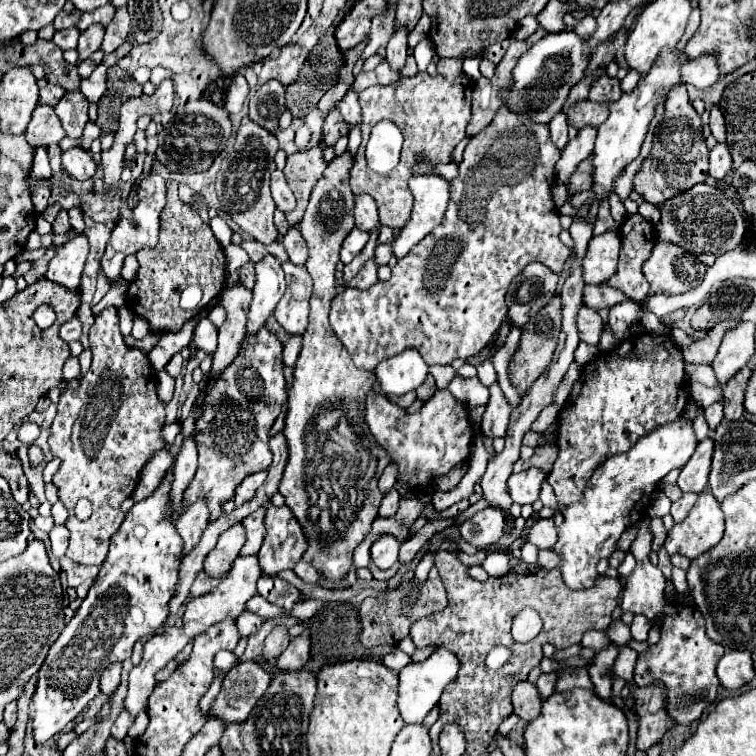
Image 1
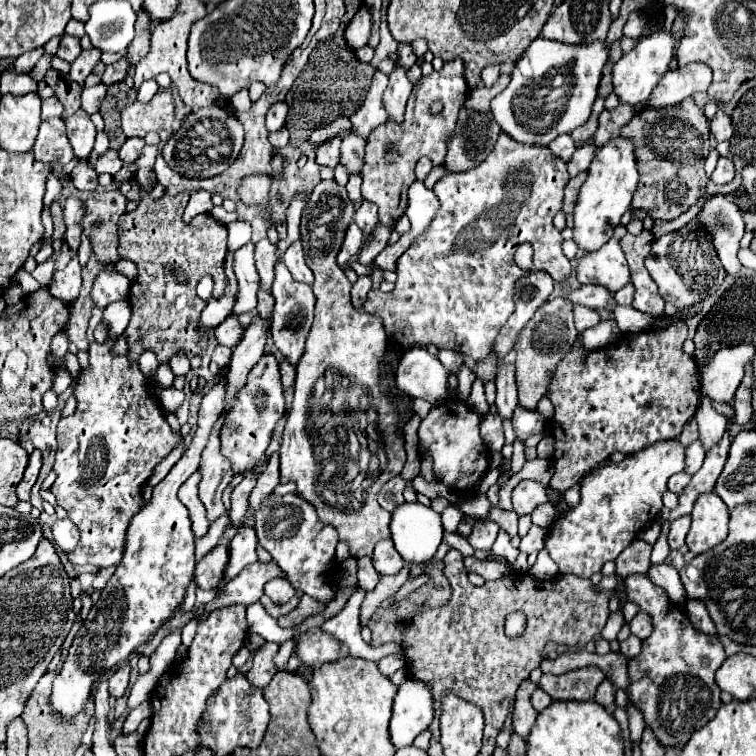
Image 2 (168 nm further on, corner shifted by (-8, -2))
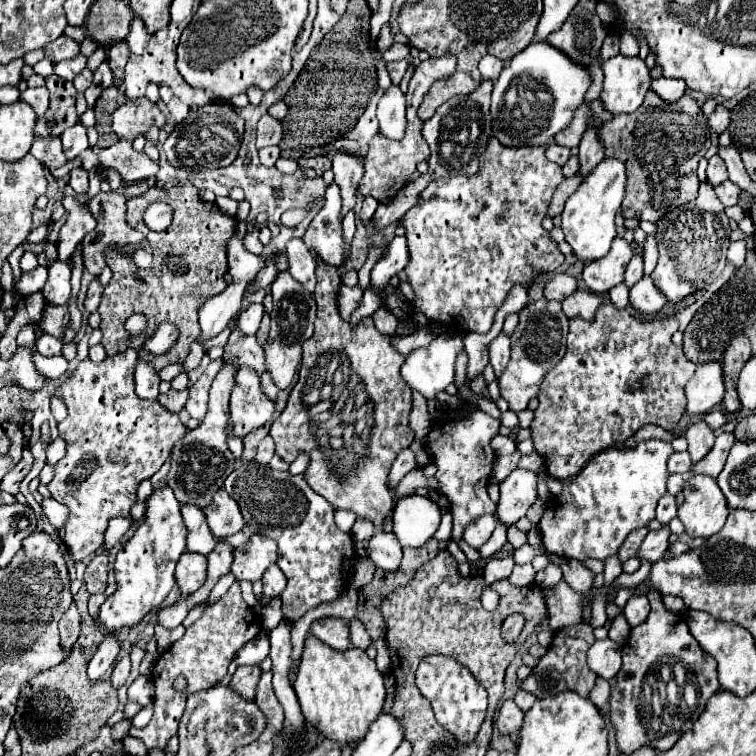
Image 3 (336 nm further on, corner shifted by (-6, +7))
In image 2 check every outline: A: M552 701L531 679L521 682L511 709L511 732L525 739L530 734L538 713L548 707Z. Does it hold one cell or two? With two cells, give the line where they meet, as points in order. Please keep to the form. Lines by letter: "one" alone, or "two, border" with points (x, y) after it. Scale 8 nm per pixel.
A: two, border (538, 687), (529, 696), (529, 702), (538, 712)

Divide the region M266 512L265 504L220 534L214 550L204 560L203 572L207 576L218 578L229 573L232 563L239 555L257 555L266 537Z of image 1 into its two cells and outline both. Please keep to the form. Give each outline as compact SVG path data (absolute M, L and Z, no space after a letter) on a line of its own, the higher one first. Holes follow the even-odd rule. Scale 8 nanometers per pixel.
M265 504L246 516L246 519L241 520L243 529L246 531L246 543L242 545L240 550L241 556L257 555L257 552L259 552L267 532L264 519L266 512L267 505Z
M241 521L220 534L214 550L204 560L203 572L214 578L229 573L231 565L240 555L244 543L246 543L246 531L243 529Z

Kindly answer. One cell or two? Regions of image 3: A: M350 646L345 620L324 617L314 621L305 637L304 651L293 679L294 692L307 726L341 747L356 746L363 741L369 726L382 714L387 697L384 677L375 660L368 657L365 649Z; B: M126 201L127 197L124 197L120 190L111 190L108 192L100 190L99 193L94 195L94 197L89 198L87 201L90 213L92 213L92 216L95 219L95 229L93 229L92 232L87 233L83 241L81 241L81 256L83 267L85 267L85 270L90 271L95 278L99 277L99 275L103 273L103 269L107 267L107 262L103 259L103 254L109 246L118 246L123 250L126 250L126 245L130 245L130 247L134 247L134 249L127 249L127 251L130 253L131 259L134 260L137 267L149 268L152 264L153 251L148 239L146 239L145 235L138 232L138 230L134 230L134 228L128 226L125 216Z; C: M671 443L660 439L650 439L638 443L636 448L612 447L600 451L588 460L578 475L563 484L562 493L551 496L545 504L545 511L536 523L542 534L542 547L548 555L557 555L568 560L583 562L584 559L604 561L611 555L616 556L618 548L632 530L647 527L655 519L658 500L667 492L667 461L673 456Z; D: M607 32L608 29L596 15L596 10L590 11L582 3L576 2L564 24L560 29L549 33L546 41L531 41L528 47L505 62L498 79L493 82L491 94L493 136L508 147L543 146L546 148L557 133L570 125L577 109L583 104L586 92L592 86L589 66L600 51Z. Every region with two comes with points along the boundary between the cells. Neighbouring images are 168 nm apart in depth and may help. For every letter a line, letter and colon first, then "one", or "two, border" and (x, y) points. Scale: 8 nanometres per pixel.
A: two, border (309, 634), (336, 650), (341, 651), (349, 648)
B: one
C: one
D: two, border (546, 42), (562, 49), (574, 60), (588, 66)

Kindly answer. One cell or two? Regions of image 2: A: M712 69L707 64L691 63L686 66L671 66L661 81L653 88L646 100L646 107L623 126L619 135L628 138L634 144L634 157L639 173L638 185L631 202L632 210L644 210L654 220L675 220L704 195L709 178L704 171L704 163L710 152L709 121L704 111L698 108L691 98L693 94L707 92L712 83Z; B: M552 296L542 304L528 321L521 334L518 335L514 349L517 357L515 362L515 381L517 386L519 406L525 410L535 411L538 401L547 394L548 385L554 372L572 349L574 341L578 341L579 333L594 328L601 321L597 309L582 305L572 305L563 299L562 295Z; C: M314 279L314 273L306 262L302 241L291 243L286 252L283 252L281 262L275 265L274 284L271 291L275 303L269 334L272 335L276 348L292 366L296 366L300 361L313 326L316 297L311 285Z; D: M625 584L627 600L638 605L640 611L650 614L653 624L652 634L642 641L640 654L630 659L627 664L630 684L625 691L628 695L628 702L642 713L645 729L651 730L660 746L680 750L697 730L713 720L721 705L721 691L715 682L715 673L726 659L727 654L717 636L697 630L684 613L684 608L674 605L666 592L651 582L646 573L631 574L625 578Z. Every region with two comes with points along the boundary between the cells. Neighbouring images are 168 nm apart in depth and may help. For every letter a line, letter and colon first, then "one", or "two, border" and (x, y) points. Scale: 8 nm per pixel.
A: two, border (690, 97), (686, 97), (675, 105), (646, 107)
B: two, border (573, 305), (573, 323), (578, 333)
C: two, border (281, 260), (289, 273), (297, 281), (310, 285)
D: one

